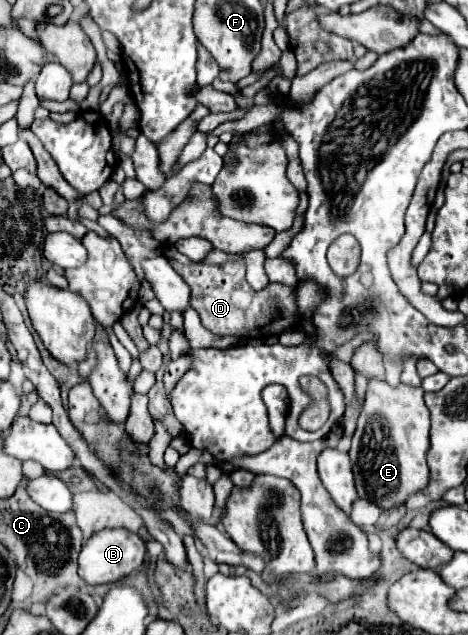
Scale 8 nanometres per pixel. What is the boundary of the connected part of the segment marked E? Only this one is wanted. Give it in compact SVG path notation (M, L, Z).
M370 380L364 410L358 418L350 448L358 496L380 506L382 510L392 510L406 504L412 494L424 492L430 480L430 468L426 464L430 448L428 430L430 420L422 388L406 384L392 388L386 382Z

